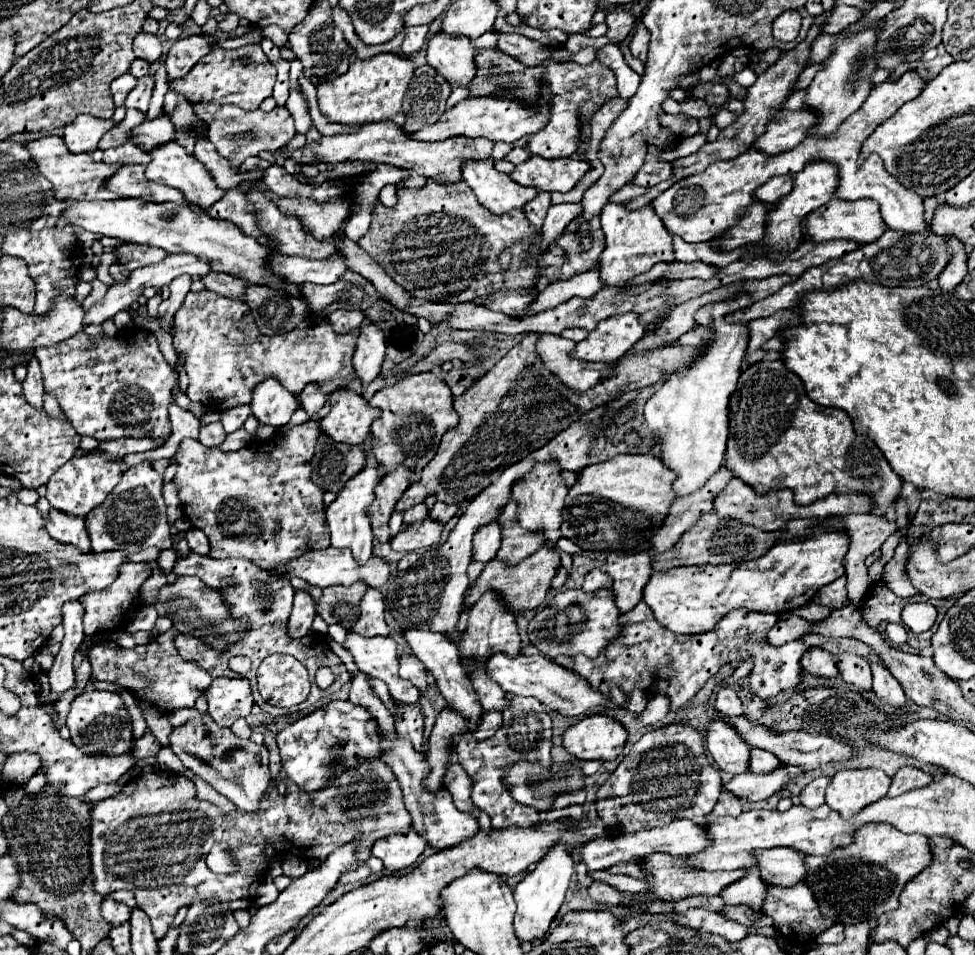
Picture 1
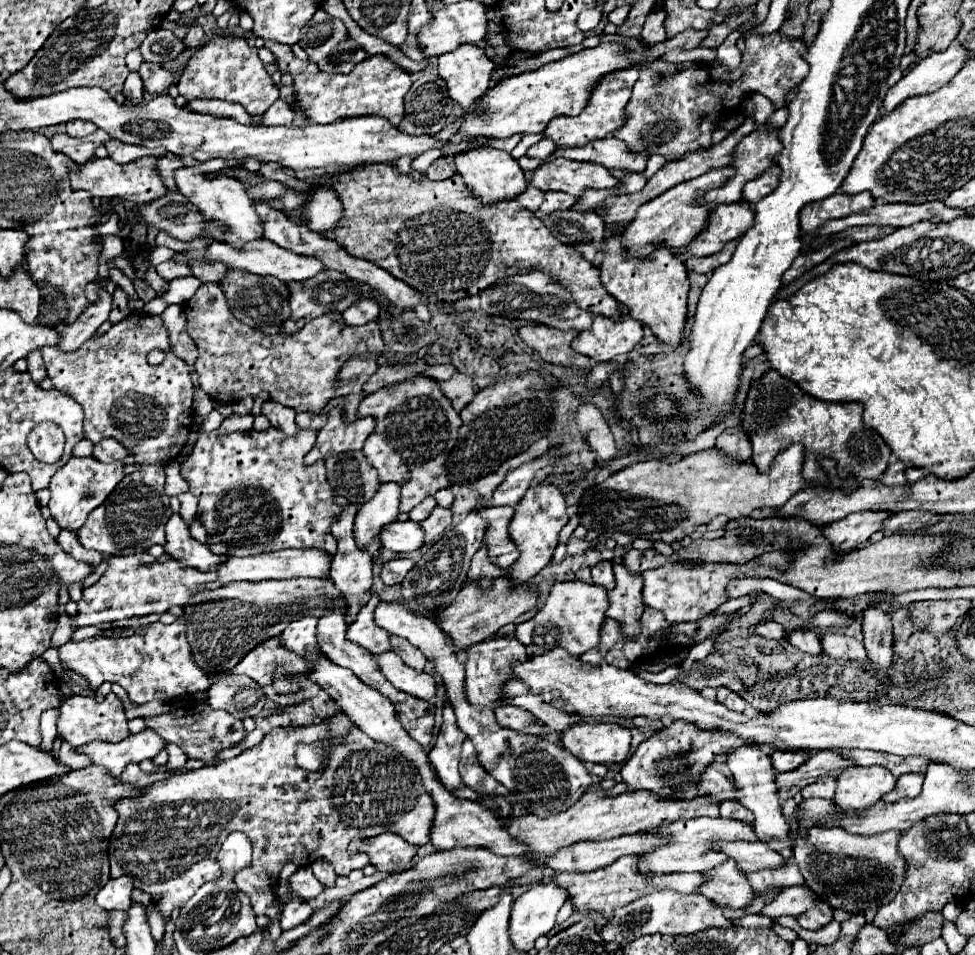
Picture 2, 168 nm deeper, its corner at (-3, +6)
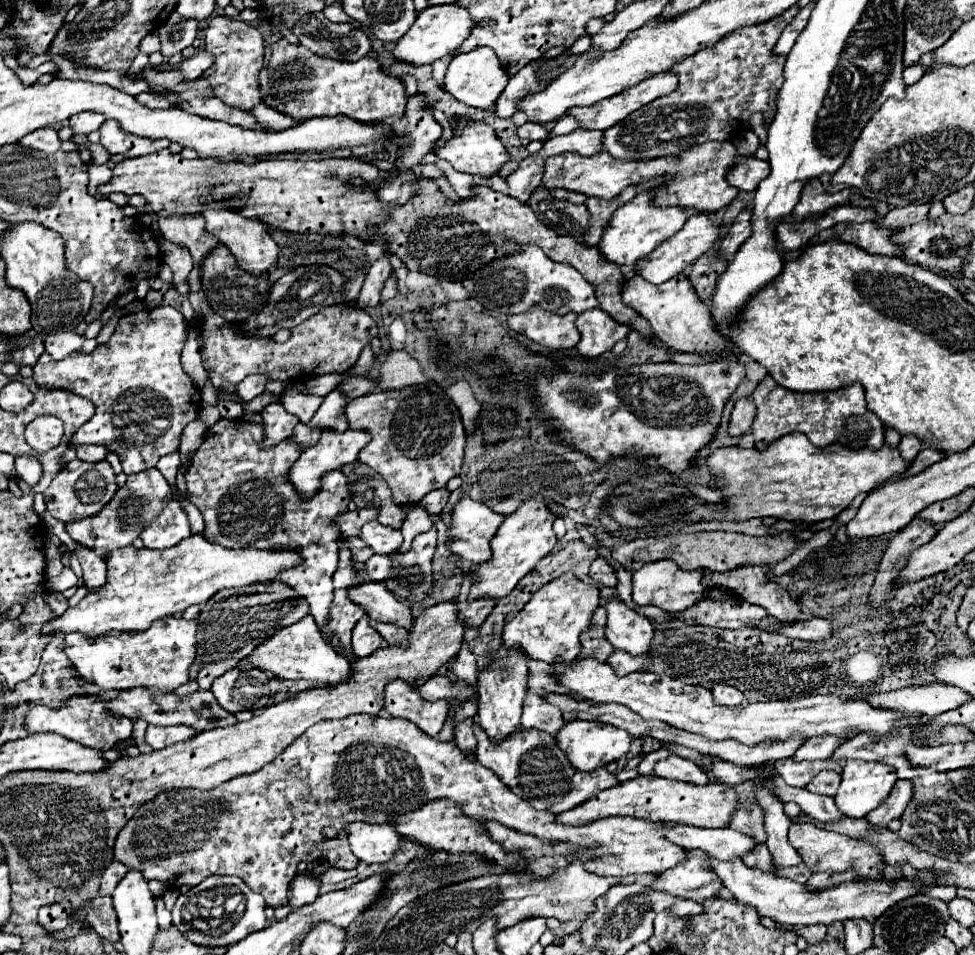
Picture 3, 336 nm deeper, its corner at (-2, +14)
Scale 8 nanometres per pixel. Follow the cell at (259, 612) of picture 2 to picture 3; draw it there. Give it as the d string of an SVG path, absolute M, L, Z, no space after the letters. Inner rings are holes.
M281 581L259 583L259 591L261 593L229 597L219 603L211 599L201 605L203 609L197 617L197 661L203 663L197 683L201 679L201 689L209 689L215 677L219 677L223 671L229 671L231 667L237 667L237 663L247 657L255 645L267 641L267 637L271 637L277 629L289 627L309 613L307 601L303 597L289 599L289 585Z

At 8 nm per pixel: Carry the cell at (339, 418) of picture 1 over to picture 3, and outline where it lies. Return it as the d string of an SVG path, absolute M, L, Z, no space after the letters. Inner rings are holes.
M347 429L343 433L331 433L331 431L323 431L321 433L321 439L319 439L319 445L313 445L311 449L305 449L301 453L301 457L293 463L291 471L289 471L289 483L295 487L295 491L303 497L303 499L309 499L313 497L319 489L321 489L321 477L329 471L337 471L341 469L343 465L349 465L349 463L355 463L357 461L357 455L359 451L369 443L369 433L363 433L363 431L353 431L353 429Z

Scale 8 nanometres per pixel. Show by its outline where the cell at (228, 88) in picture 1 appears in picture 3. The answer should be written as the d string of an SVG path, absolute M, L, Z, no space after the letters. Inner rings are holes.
M215 17L211 19L209 27L205 29L205 49L215 55L215 65L207 69L201 77L207 77L211 85L215 85L215 95L227 105L239 105L239 109L253 109L259 105L259 71L263 67L263 35L249 27L243 21L235 21L229 17Z

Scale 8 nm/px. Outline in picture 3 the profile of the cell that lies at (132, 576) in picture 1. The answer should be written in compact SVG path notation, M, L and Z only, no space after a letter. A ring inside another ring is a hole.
M191 535L177 543L175 547L157 551L157 549L135 549L123 547L109 555L107 559L107 585L99 589L99 593L87 593L75 607L69 607L61 617L53 617L51 623L43 625L43 635L55 633L81 633L85 637L101 637L109 633L131 633L131 631L147 631L153 621L163 619L173 613L181 613L195 603L207 603L217 591L227 587L241 587L261 581L275 581L283 569L289 569L299 563L299 555L293 551L257 551L257 549L227 549L215 543L209 543L203 535Z

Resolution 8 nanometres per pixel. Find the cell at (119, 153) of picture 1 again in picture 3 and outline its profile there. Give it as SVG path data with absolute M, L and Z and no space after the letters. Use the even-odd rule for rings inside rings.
M107 119L101 129L101 145L117 155L125 155L125 157L143 157L143 155L149 155L149 153L155 153L159 149L165 149L169 147L171 141L167 139L149 139L149 137L139 137L139 135L133 135L133 133L127 133L121 129L121 125L115 121L115 119Z

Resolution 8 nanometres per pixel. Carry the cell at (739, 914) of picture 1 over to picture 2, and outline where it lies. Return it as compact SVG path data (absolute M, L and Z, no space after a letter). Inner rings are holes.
M806 885L786 887L778 893L778 897L774 901L764 905L760 915L768 915L770 919L778 919L780 915L798 917L800 913L808 911L814 905L814 899L816 899L816 895Z

